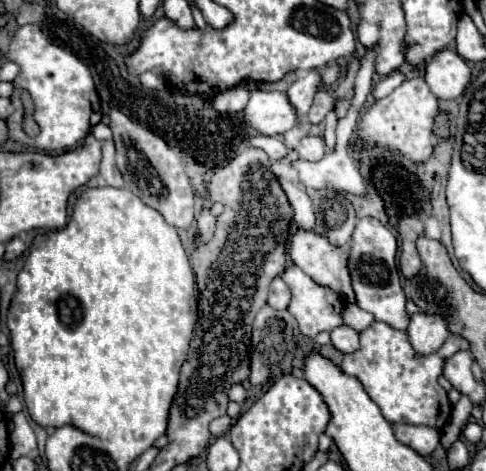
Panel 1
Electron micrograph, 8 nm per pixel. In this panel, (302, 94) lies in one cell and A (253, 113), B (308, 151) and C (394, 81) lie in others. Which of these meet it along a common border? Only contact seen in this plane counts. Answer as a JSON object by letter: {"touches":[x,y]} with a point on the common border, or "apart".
{"A":{"touches":[293,107]},"B":"apart","C":"apart"}

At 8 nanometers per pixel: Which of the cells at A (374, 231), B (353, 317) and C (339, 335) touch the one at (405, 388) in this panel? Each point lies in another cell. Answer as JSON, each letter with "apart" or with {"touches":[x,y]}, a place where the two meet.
{"A":{"touches":[390,325]},"B":{"touches":[367,327]},"C":{"touches":[359,346]}}

